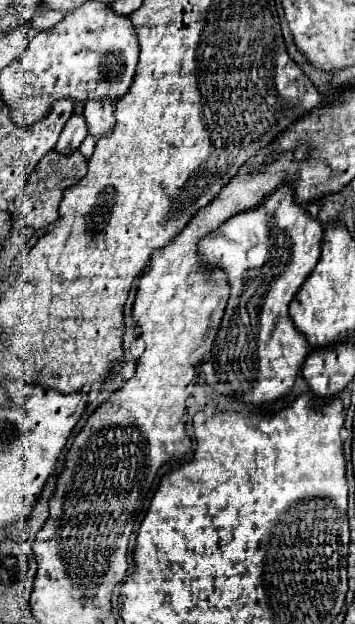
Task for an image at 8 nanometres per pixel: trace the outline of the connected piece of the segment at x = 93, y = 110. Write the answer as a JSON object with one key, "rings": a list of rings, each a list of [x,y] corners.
{"rings":[[[108,99],[104,101],[86,101],[84,105],[84,117],[90,129],[92,137],[102,137],[110,133],[114,125],[114,115],[112,115],[112,103]]]}

